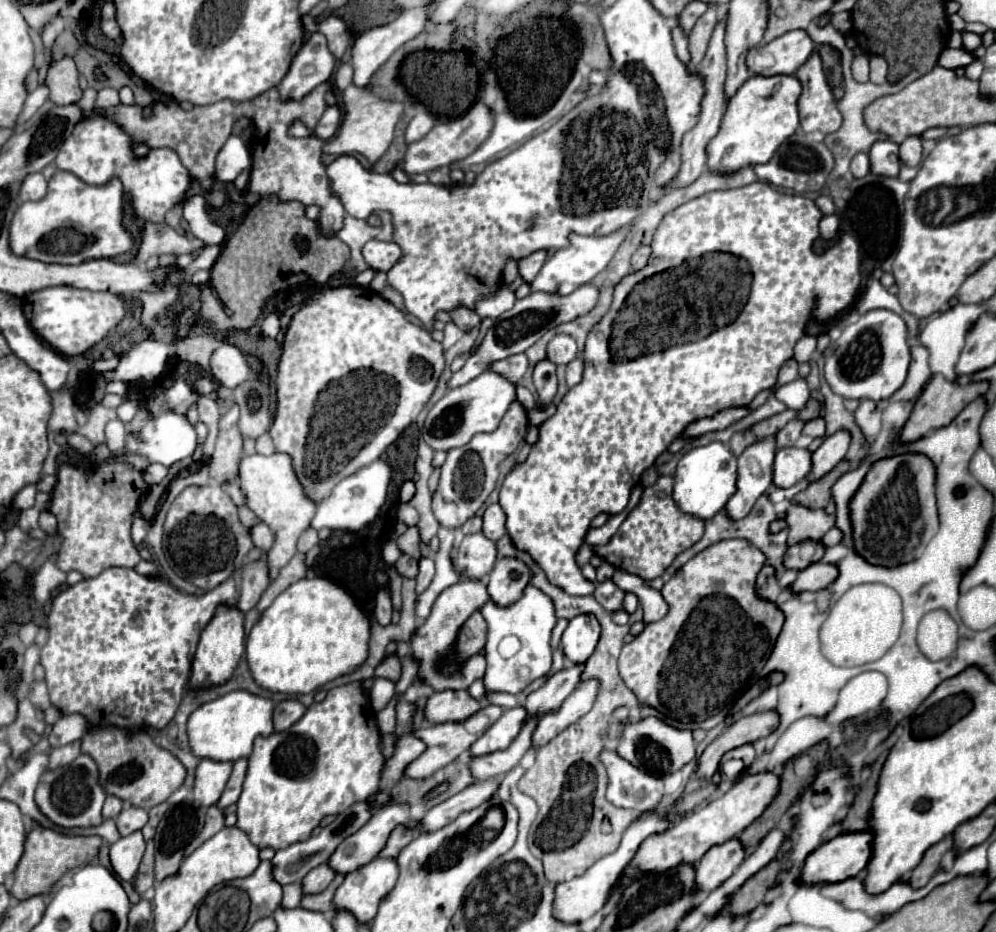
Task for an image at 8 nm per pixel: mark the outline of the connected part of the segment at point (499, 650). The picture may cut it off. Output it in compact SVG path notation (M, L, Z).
M527 585L523 591L523 597L509 607L497 607L493 601L487 601L481 607L481 615L487 621L489 633L487 633L487 645L485 645L485 657L487 657L487 671L483 677L483 685L487 695L489 693L519 693L523 691L531 681L541 679L551 669L551 629L557 621L555 609L551 599L535 589L533 585Z

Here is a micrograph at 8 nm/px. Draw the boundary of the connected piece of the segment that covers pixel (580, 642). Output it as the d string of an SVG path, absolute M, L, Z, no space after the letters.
M579 615L571 619L563 633L565 657L575 665L585 663L595 651L599 643L599 635L601 635L601 627L593 615Z

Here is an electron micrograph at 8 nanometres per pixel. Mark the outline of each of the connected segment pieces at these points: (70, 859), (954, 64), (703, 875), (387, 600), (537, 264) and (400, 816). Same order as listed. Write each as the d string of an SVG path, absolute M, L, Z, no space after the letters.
M33 825L31 833L25 839L25 853L13 873L13 885L11 895L19 901L45 895L53 889L53 885L73 867L81 867L85 863L91 863L97 857L99 845L103 841L99 837L69 837L63 833L55 833L51 829L43 829L39 825Z
M945 47L941 57L939 57L939 65L941 67L949 67L949 69L957 69L957 67L967 67L975 61L975 55L971 55L969 51L965 49L951 49L951 47Z
M737 837L713 845L699 861L697 879L695 879L697 887L701 891L719 887L727 877L731 877L731 873L743 863L743 859L745 859L745 847Z
M379 591L377 593L377 603L375 603L375 609L373 609L373 615L375 615L375 621L383 627L391 625L391 617L393 617L393 607L391 607L391 597L387 591Z
M539 251L539 253L533 253L531 257L525 257L523 261L519 261L519 273L525 283L531 283L535 279L535 275L543 267L545 259L547 259L547 251Z
M397 803L397 805L387 805L387 807L377 809L373 813L373 817L357 833L353 833L347 839L343 839L343 843L333 851L333 855L329 857L327 863L331 865L331 869L335 873L341 873L341 875L347 875L347 873L353 873L353 871L361 869L363 865L367 865L369 861L375 859L375 855L379 853L379 849L383 849L383 845L385 845L389 833L393 831L393 827L399 825L399 823L403 823L407 827L415 827L417 825L417 821L409 815L409 807L407 805L399 805Z

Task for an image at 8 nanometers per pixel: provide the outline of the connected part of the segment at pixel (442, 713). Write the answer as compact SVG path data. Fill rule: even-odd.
M443 691L427 699L423 715L429 723L455 723L465 721L479 709L479 701L469 697L467 691Z

